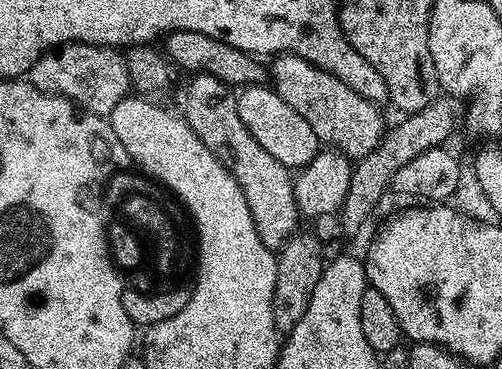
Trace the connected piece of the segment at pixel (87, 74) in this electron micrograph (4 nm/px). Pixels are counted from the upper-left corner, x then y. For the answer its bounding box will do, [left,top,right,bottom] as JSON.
[29,42,131,118]

